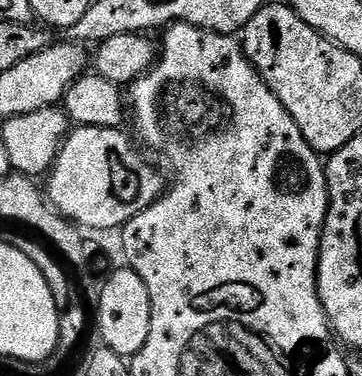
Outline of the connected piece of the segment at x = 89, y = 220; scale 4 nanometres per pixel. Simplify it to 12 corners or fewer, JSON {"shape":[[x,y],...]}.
{"shape":[[124,131],[64,138],[46,197],[81,230],[119,230],[164,192]]}

